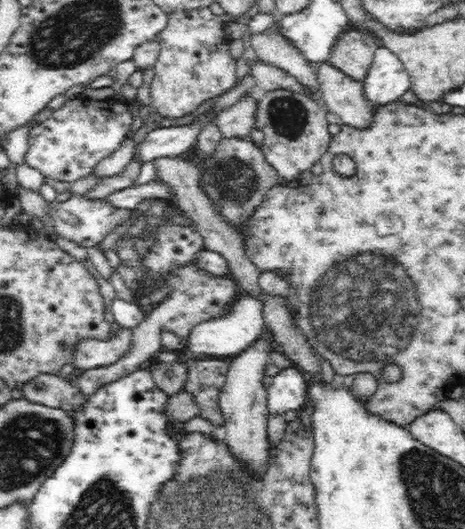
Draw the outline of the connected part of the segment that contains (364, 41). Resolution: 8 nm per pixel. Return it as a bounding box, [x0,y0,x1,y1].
[328,28,378,82]

